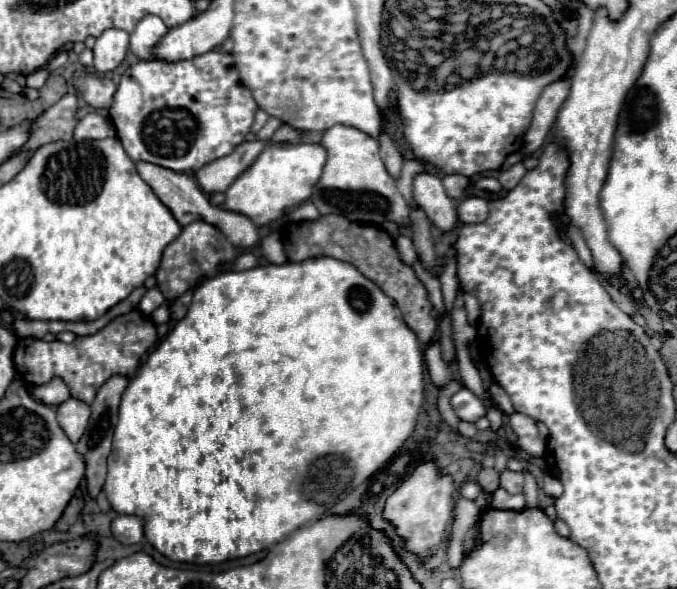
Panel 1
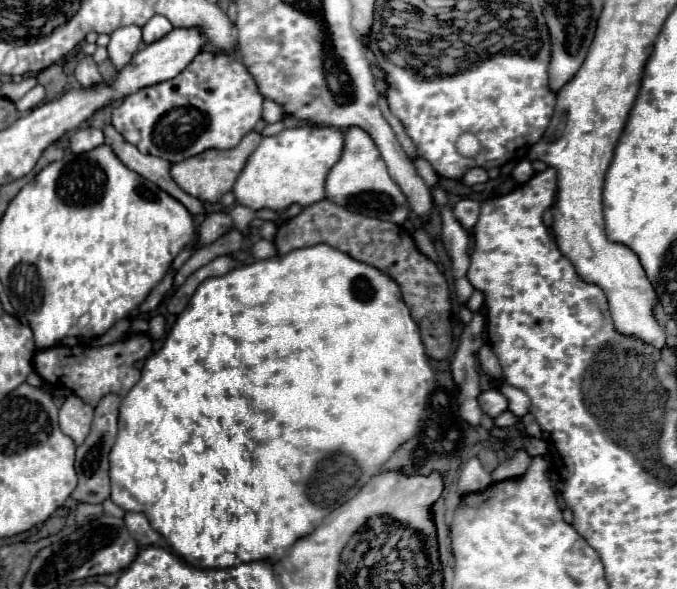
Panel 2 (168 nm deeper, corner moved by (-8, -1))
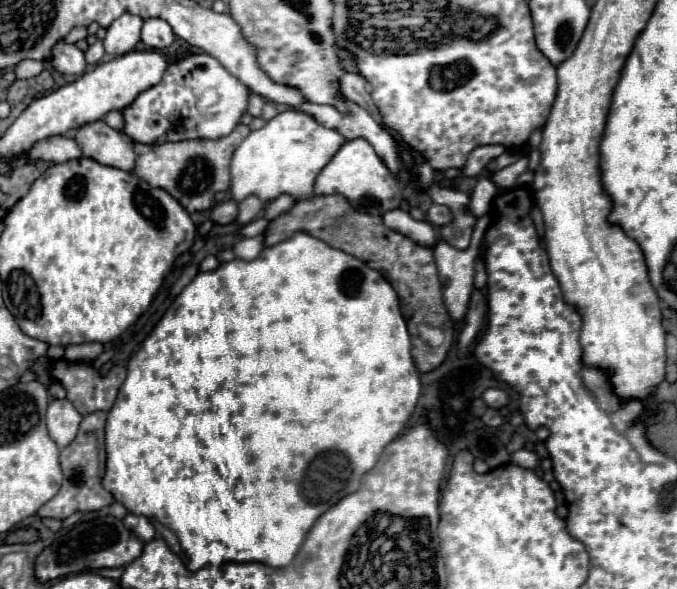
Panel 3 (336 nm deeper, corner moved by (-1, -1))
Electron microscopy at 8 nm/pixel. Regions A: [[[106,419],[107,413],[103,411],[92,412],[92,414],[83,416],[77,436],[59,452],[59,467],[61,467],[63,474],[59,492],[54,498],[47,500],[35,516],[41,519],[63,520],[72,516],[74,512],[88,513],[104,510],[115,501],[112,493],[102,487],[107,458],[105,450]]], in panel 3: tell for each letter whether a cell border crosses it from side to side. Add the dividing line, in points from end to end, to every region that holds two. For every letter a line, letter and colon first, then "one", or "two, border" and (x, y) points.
A: one

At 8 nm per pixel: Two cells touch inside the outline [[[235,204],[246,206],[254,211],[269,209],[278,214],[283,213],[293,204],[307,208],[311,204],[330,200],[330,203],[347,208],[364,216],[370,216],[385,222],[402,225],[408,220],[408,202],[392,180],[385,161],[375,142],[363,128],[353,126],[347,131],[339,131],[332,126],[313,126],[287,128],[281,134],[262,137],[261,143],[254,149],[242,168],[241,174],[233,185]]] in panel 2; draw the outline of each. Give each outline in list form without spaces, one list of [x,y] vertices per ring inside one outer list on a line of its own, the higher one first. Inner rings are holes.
[[[332,126],[287,128],[281,134],[262,137],[233,185],[235,204],[254,211],[269,209],[283,213],[293,204],[307,208],[325,199],[325,181],[329,169],[339,161],[344,131]]]
[[[363,128],[344,131],[344,145],[339,161],[329,169],[325,181],[325,199],[364,216],[402,225],[408,220],[408,202],[392,180],[375,142]]]

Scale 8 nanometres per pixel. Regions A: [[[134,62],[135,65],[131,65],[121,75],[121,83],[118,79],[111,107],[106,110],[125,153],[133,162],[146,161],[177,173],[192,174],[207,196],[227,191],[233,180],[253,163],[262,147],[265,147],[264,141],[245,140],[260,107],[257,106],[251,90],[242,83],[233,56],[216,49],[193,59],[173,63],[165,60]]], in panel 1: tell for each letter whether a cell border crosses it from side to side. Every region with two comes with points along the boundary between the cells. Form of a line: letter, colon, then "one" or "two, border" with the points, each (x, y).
A: two, border (246, 140), (228, 154), (206, 162), (192, 174)

